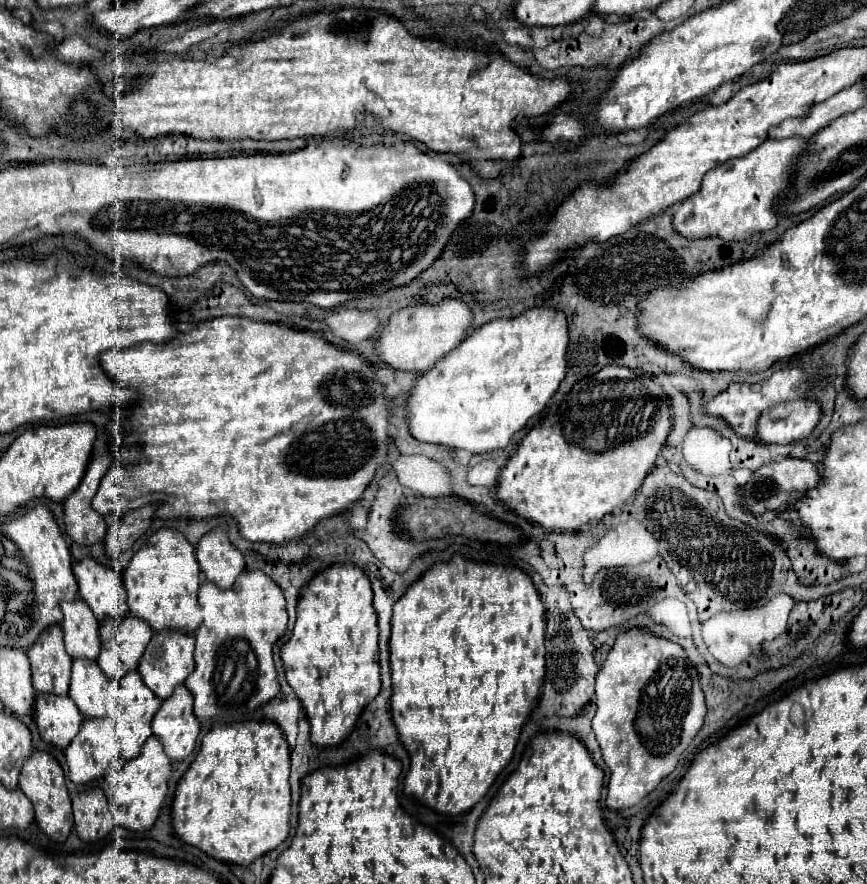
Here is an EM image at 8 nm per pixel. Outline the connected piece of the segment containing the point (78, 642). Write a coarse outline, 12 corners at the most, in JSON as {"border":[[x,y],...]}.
{"border":[[61,601],[65,651],[95,659],[99,621],[85,601]]}

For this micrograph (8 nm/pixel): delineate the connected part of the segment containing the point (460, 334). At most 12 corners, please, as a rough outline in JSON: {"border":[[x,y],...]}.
{"border":[[461,297],[409,305],[381,329],[377,351],[423,373],[467,335]]}

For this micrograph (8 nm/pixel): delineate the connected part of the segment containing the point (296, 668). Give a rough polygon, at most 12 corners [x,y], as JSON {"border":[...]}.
{"border":[[331,565],[281,645],[315,745],[381,689],[373,591]]}

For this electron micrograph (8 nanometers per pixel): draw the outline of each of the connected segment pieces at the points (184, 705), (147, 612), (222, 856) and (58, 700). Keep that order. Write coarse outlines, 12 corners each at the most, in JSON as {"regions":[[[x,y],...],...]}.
{"regions":[[[179,685],[153,717],[171,759],[193,753],[199,721]],[[155,531],[121,573],[155,631],[201,625],[195,547]],[[213,727],[179,779],[181,841],[247,865],[289,835],[289,743]],[[39,693],[41,739],[65,749],[79,731],[71,697]]]}

